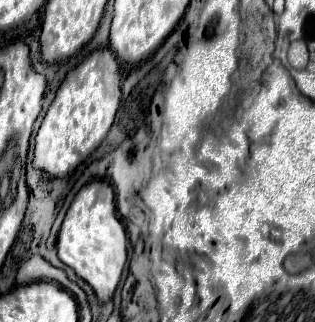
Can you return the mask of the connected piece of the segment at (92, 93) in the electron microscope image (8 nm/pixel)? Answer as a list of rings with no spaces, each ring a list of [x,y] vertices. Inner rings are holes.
[[[110,48],[90,52],[74,70],[70,70],[36,132],[34,166],[60,178],[82,164],[102,144],[114,122],[122,96],[120,82],[120,64]]]

